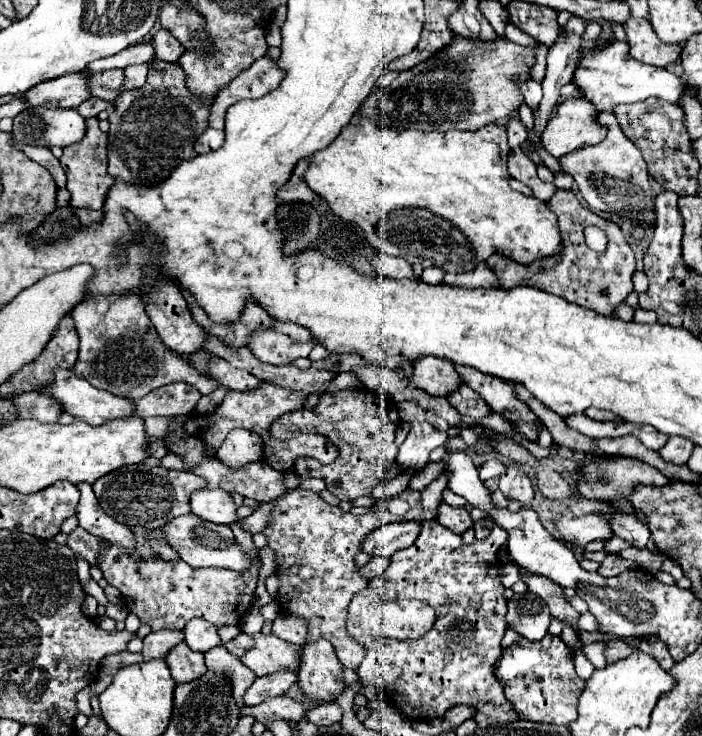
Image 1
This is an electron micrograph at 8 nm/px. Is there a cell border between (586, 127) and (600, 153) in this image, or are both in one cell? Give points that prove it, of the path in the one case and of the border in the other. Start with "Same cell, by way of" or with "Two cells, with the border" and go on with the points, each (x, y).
Two cells, with the border (558, 159), (575, 150), (579, 150), (579, 148), (599, 144), (599, 142), (602, 142), (607, 137), (608, 128), (601, 126), (597, 120), (600, 111)

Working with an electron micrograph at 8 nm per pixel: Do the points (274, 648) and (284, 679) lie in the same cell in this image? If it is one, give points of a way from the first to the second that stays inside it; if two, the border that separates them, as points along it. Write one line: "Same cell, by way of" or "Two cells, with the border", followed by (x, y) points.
Two cells, with the border (258, 677), (272, 675), (273, 672), (278, 672), (281, 668), (290, 668), (291, 670), (298, 671)

